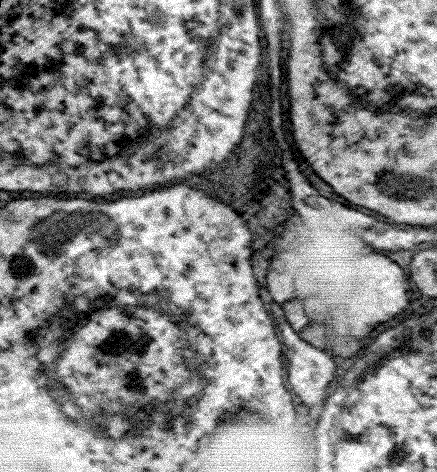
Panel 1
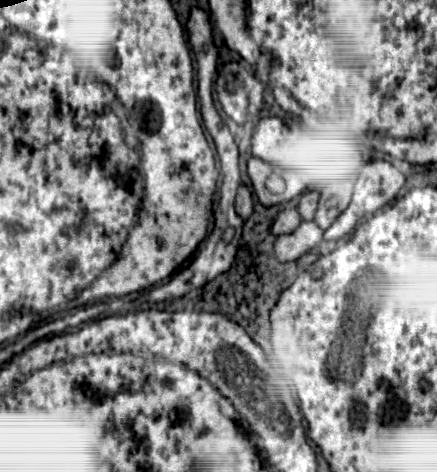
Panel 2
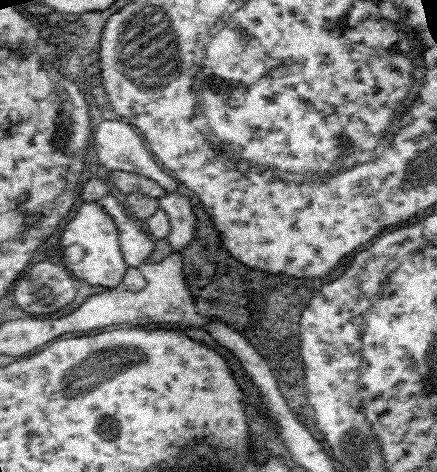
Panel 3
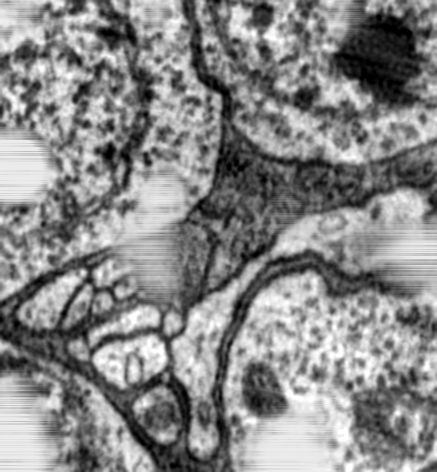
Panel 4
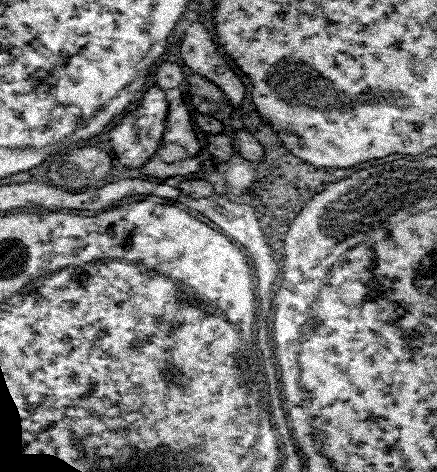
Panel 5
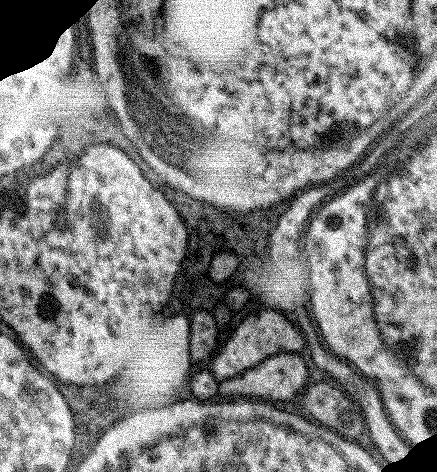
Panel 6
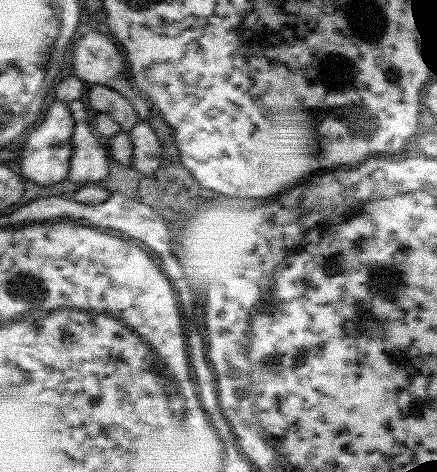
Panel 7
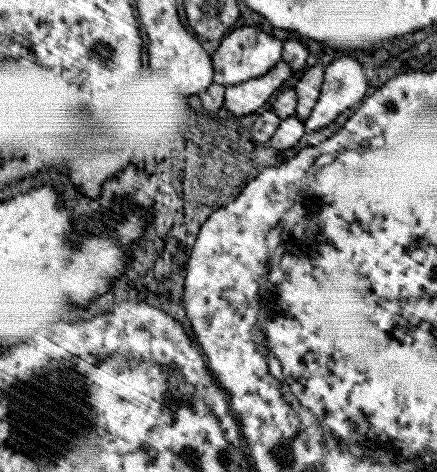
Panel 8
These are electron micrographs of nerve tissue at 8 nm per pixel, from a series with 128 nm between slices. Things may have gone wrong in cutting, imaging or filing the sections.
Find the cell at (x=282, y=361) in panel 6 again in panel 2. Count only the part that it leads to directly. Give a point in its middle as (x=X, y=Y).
(x=281, y=142)

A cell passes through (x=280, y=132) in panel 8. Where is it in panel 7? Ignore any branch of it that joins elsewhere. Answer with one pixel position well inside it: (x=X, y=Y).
(x=146, y=150)

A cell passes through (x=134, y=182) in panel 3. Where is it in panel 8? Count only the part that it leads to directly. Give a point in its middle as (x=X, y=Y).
(x=308, y=90)

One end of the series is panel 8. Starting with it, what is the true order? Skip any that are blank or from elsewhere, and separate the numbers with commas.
8, 4, 3, 1, 7, 2, 5, 6

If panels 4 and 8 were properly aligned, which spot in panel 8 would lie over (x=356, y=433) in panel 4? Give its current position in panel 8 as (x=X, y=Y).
(x=7, y=35)

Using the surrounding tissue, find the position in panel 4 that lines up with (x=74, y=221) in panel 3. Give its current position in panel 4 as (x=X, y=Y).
(x=106, y=360)

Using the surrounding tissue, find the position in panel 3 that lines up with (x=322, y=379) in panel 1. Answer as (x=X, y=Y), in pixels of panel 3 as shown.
(x=115, y=147)

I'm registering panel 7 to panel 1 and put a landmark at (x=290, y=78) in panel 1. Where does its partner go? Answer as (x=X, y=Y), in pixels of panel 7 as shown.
(x=173, y=338)

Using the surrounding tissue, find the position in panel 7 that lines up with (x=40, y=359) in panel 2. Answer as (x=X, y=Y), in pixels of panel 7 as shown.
(x=243, y=418)

